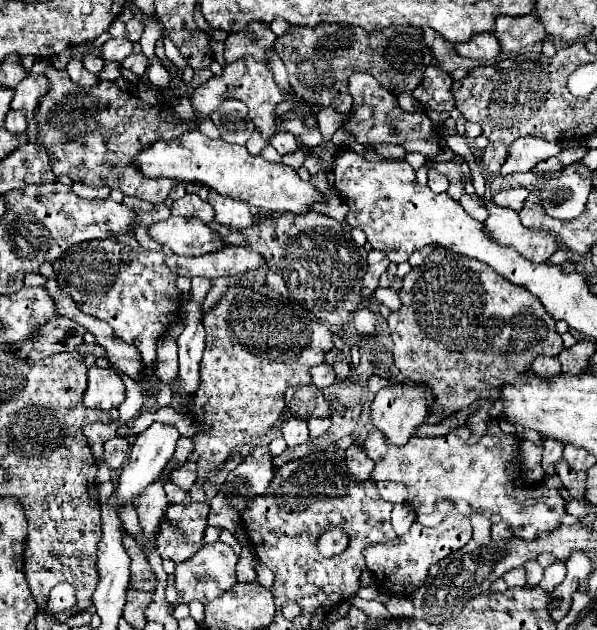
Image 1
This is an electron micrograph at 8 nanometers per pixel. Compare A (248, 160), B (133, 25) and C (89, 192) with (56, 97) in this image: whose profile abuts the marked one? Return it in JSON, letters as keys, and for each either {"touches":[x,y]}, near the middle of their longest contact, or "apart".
{"A":{"touches":[156,142]},"B":"apart","C":{"touches":[86,184]}}

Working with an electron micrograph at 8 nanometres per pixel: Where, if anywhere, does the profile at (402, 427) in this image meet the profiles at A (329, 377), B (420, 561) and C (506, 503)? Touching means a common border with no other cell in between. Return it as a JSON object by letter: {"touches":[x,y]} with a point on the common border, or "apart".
{"A":"apart","B":"apart","C":{"touches":[392,442]}}

